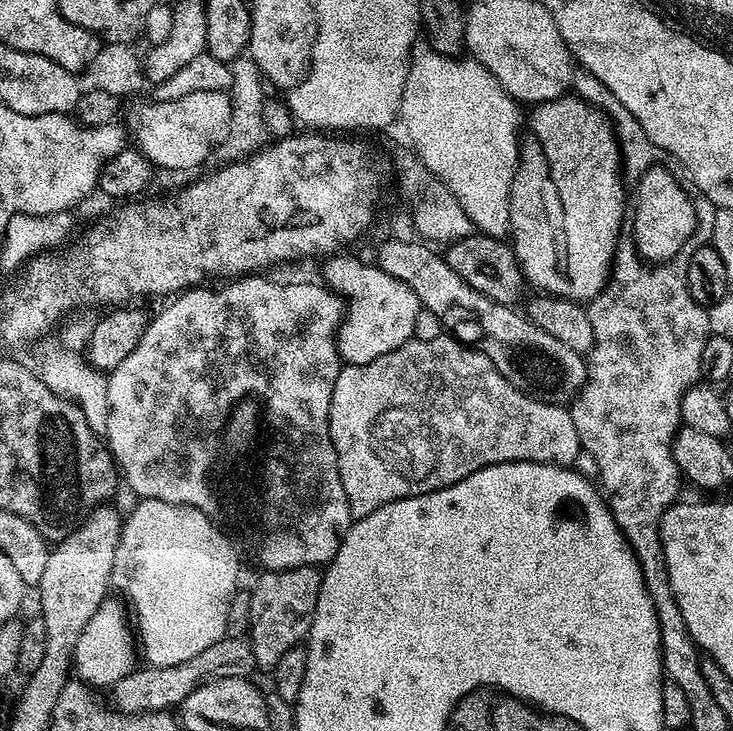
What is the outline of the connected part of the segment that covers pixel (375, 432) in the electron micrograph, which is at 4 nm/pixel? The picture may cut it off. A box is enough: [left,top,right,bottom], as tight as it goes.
[328,335,582,518]

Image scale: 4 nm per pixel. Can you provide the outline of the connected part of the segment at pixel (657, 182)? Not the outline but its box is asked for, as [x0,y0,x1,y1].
[632,164,696,264]

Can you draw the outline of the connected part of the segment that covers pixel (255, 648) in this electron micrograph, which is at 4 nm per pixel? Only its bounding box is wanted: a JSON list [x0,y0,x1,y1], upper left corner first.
[246,566,324,674]

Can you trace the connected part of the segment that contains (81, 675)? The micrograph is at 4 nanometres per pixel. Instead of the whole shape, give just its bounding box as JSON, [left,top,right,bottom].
[72,598,138,690]

